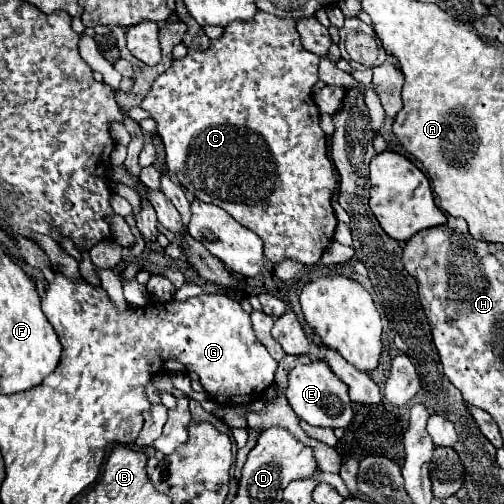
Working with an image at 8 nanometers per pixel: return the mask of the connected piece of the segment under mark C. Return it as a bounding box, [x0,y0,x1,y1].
[140,12,338,266]

